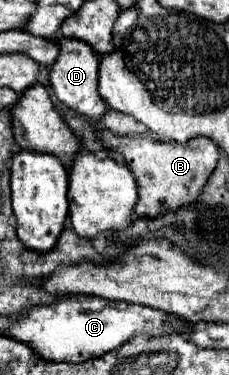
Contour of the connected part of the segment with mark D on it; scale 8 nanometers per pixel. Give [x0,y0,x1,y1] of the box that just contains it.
[48,36,108,120]

